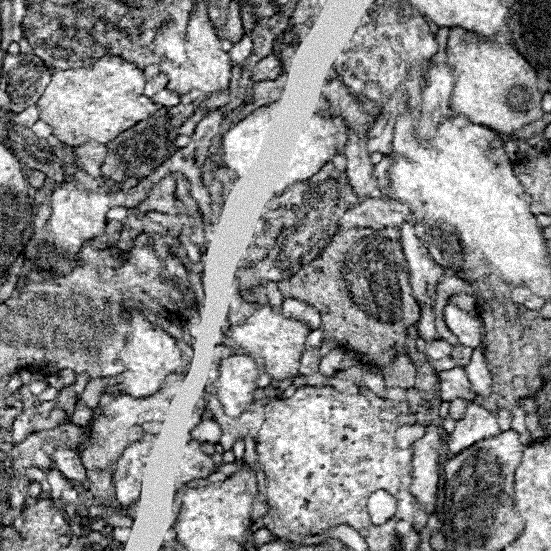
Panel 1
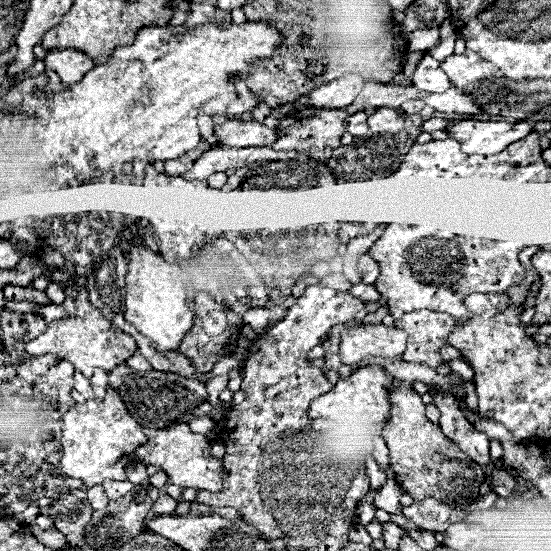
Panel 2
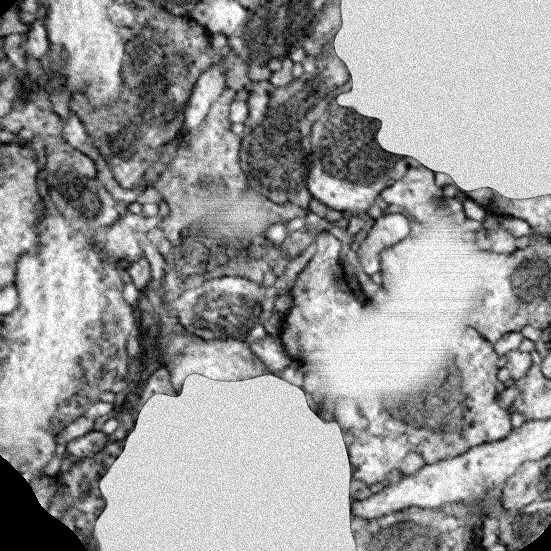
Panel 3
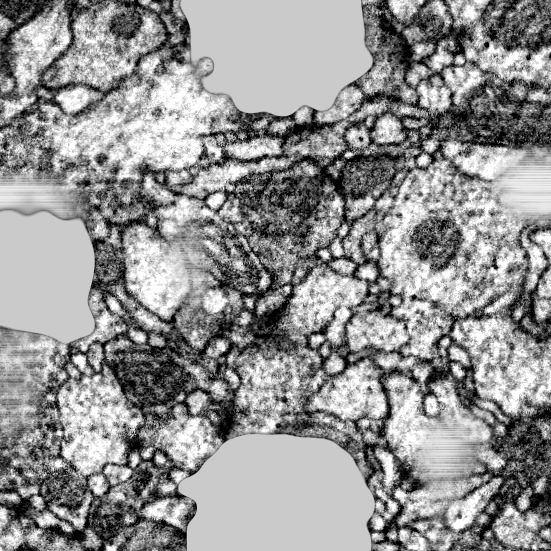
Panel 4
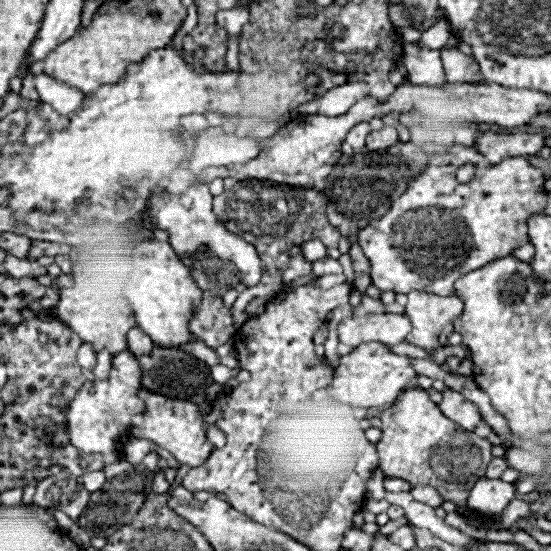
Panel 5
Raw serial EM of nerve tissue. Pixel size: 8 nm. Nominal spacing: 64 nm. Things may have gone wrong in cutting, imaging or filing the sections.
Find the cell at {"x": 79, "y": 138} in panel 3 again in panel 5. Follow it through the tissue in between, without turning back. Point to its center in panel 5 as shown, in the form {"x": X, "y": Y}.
{"x": 233, "y": 20}

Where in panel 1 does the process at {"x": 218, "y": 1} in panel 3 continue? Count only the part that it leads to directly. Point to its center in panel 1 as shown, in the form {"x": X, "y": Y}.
{"x": 478, "y": 424}

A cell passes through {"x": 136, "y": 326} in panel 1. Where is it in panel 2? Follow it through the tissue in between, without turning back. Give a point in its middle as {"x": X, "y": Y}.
{"x": 363, "y": 398}

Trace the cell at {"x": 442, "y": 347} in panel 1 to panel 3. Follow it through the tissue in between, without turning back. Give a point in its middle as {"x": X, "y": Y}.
{"x": 241, "y": 110}

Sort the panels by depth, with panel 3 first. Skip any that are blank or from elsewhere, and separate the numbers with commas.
3, 5, 2, 4, 1

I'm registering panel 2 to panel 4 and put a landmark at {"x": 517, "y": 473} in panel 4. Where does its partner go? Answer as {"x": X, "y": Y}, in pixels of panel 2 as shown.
{"x": 517, "y": 498}

